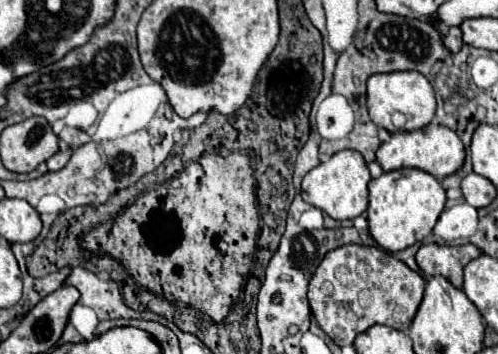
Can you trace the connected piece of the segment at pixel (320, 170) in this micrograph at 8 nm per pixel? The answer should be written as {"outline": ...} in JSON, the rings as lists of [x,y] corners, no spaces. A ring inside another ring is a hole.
{"outline":[[[341,150],[327,162],[315,166],[301,184],[301,196],[307,204],[323,210],[335,220],[353,220],[367,210],[367,184],[371,174],[363,156],[357,150]]]}

